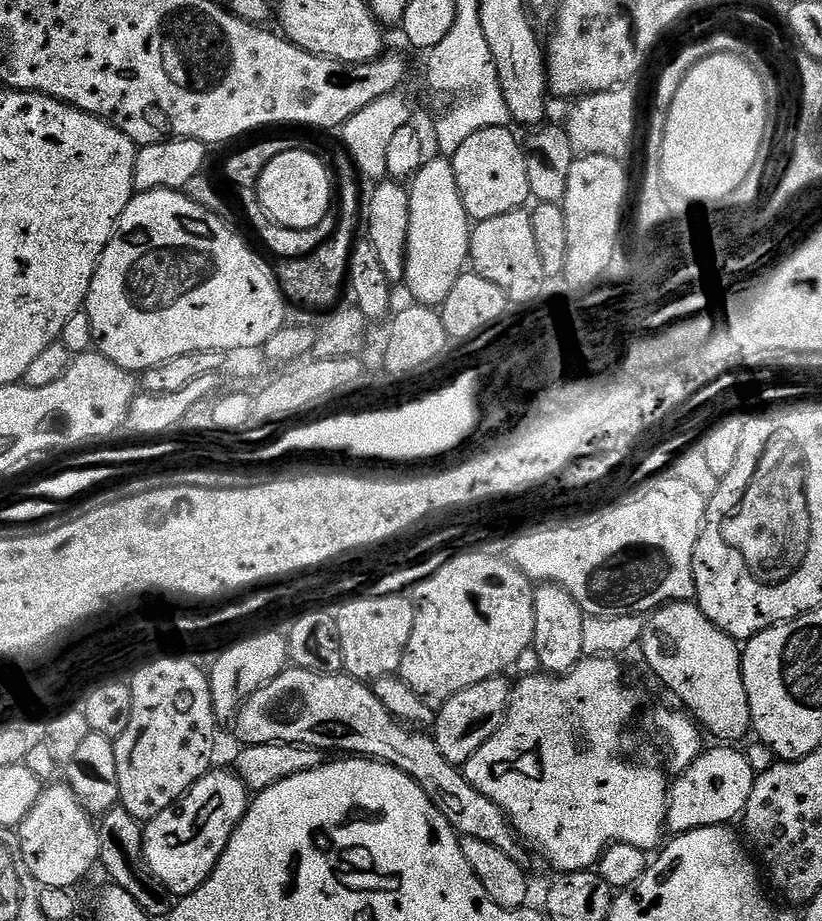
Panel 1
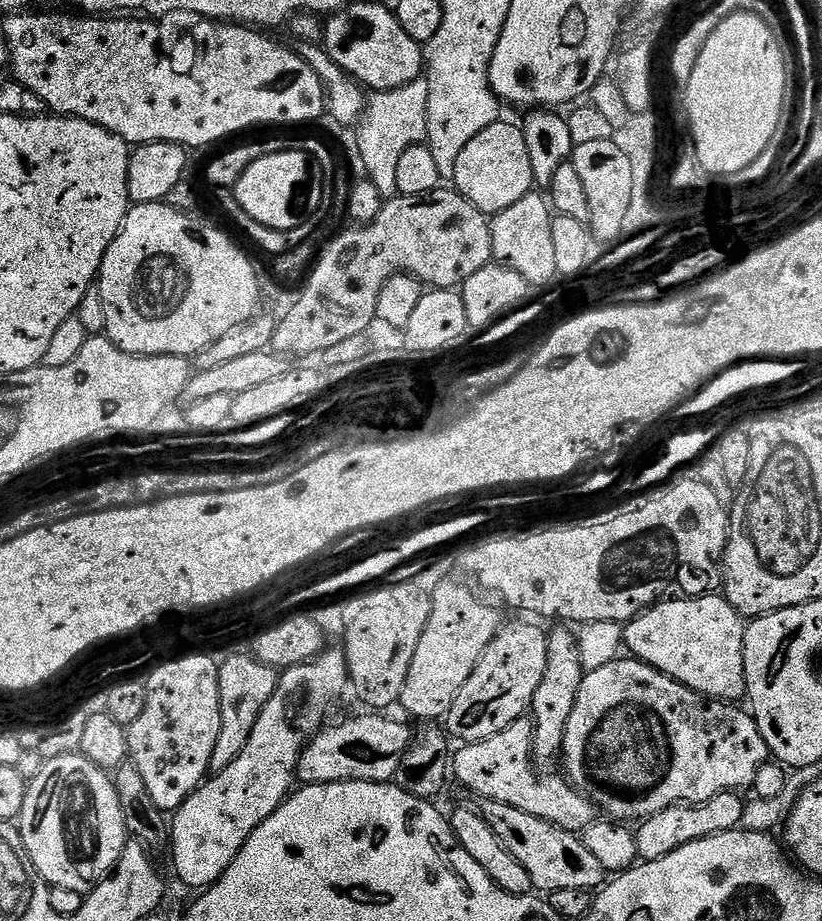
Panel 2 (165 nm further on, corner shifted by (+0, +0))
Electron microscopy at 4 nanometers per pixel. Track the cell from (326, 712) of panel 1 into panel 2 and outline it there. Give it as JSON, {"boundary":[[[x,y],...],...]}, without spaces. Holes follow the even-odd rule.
{"boundary":[[[481,799],[479,803],[478,811],[484,815],[486,822],[490,822],[502,846],[506,846],[506,850],[510,850],[510,854],[514,854],[522,866],[526,866],[526,874],[530,874],[530,882],[537,893],[551,894],[554,890],[592,892],[605,883],[606,873],[602,862],[598,862],[598,858],[586,850],[583,839],[577,833],[565,832],[557,824],[502,802]]]}

